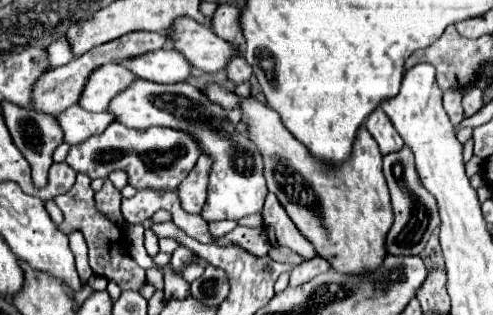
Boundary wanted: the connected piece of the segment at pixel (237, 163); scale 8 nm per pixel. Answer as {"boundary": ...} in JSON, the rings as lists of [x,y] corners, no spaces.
{"boundary":[[[138,79],[112,99],[110,113],[118,115],[118,121],[132,129],[148,129],[148,127],[172,127],[180,131],[188,131],[200,143],[200,155],[208,155],[212,159],[210,179],[208,179],[208,199],[204,211],[200,215],[204,221],[220,221],[220,219],[242,219],[244,215],[260,213],[266,199],[266,179],[264,179],[264,161],[256,145],[248,139],[248,135],[238,133],[236,125],[226,119],[224,107],[212,103],[198,87],[190,83],[176,85],[160,85],[152,81]]]}

